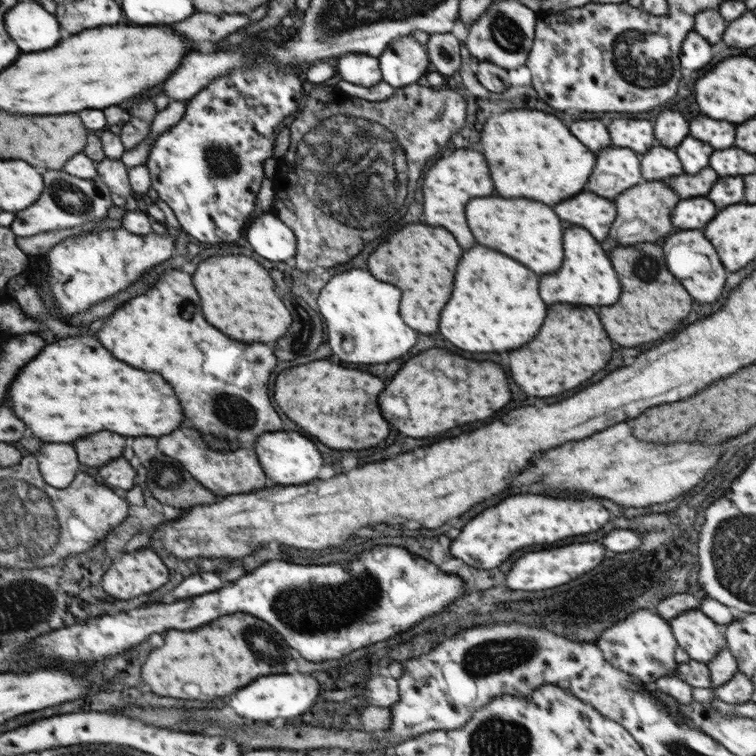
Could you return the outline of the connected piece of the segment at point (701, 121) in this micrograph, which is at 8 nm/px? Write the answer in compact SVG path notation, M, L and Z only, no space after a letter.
M698 116L690 122L690 136L710 144L716 150L724 150L734 146L734 126L730 122L712 120L706 116Z

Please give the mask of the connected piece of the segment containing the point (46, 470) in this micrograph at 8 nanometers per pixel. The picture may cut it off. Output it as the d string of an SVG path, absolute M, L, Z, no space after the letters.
M44 444L36 459L42 458L41 474L50 486L64 489L74 481L80 468L76 452L70 444Z

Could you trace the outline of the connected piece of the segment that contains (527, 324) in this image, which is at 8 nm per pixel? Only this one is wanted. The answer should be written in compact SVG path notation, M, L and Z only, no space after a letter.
M474 246L464 252L456 276L452 298L442 310L440 332L454 346L468 352L504 352L530 342L546 318L546 304L538 294L538 276L520 262Z

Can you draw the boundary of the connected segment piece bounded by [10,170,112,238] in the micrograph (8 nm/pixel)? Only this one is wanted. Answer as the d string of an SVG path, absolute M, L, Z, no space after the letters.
M48 170L46 172L46 194L41 194L30 210L24 209L15 213L14 220L10 225L11 230L17 236L34 236L40 232L50 230L62 230L62 228L76 228L86 222L100 222L112 206L112 198L108 187L99 179L83 179L74 175L60 172L60 170Z

